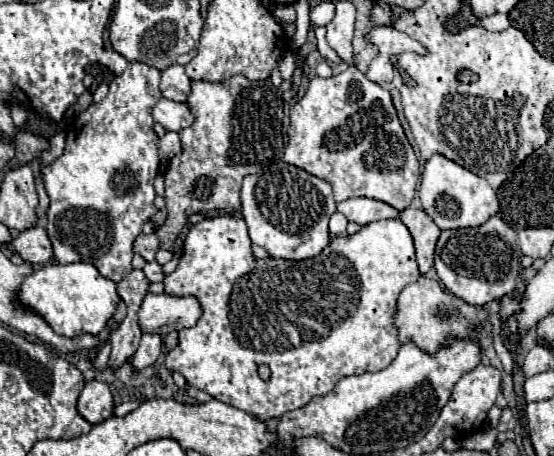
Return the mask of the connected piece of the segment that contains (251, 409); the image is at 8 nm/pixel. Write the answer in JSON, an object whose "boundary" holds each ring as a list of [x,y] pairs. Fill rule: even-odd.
{"boundary":[[[234,216],[204,218],[202,222],[192,226],[192,230],[188,232],[178,268],[172,274],[166,276],[164,290],[168,294],[178,294],[178,296],[196,296],[202,304],[204,314],[202,314],[202,318],[198,320],[198,324],[194,328],[180,330],[178,346],[174,350],[170,350],[168,356],[166,356],[166,368],[170,372],[180,372],[188,380],[190,386],[194,386],[198,390],[204,390],[206,394],[210,394],[212,398],[216,398],[220,402],[226,402],[226,404],[230,404],[238,410],[248,412],[250,416],[254,416],[260,422],[266,422],[268,418],[280,418],[284,412],[302,408],[314,396],[326,396],[328,392],[334,390],[338,380],[342,380],[346,376],[364,374],[364,372],[378,372],[378,370],[386,368],[396,358],[396,354],[400,350],[400,342],[396,338],[398,332],[396,332],[394,316],[392,316],[394,306],[396,306],[396,298],[398,298],[398,294],[402,292],[404,286],[408,286],[408,284],[412,284],[420,278],[416,256],[414,256],[414,242],[412,242],[412,236],[410,236],[410,232],[408,232],[408,228],[404,226],[402,220],[378,220],[378,222],[362,226],[362,230],[356,232],[354,236],[338,236],[330,242],[330,246],[326,246],[326,250],[322,250],[322,254],[318,258],[310,258],[306,262],[286,262],[286,260],[276,260],[276,258],[256,260],[252,256],[250,244],[252,242],[248,238],[246,222],[242,218],[234,218]],[[260,366],[270,368],[270,378],[268,380],[262,380],[258,376]]]}

